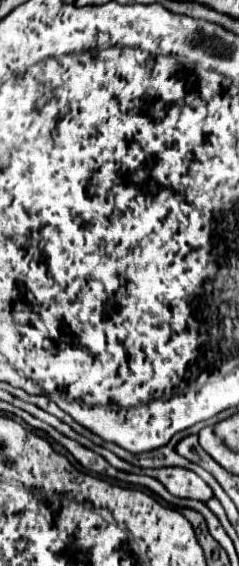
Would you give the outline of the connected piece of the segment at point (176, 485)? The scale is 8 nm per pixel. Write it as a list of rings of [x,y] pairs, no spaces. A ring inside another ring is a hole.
[[[151,468],[145,474],[157,478],[173,496],[193,498],[207,502],[213,498],[213,490],[191,470],[185,468]]]

